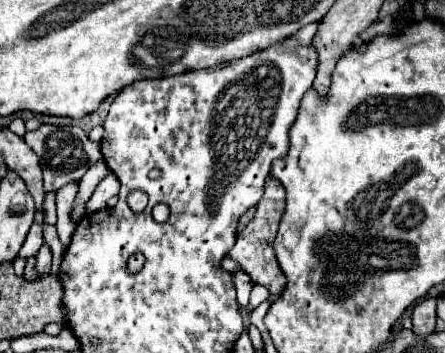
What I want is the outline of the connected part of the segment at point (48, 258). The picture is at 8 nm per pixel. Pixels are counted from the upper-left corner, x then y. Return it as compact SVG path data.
M42 245L40 251L36 253L36 271L38 278L43 278L50 273L50 263L52 263L52 253L48 249L48 245Z

